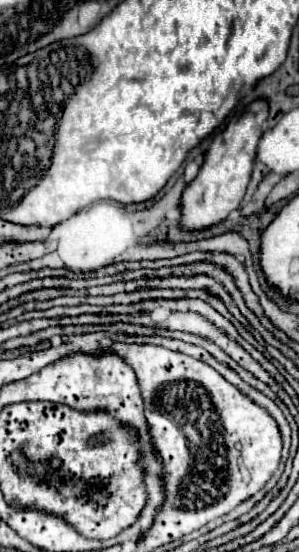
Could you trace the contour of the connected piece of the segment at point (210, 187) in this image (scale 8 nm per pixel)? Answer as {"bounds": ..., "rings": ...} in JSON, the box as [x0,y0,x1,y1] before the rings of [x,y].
{"bounds":[179,101,269,231],"rings":[[[253,101],[251,107],[247,107],[247,111],[239,119],[233,119],[221,133],[215,135],[197,177],[183,191],[181,219],[179,219],[181,229],[201,231],[201,229],[219,225],[229,217],[231,211],[239,209],[247,183],[251,179],[255,149],[263,135],[267,113],[269,113],[269,107],[265,101]]]}

